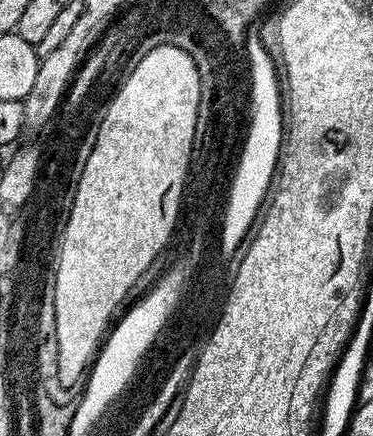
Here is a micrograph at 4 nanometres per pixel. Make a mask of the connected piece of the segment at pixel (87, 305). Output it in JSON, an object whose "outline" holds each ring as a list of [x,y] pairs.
{"outline":[[[153,44],[147,58],[131,70],[113,99],[105,108],[91,158],[83,166],[79,190],[69,211],[65,235],[60,237],[61,256],[55,260],[55,275],[51,281],[55,300],[55,334],[58,335],[58,372],[55,380],[63,387],[79,385],[86,379],[90,367],[111,328],[109,319],[118,315],[117,307],[129,296],[129,291],[141,280],[141,275],[157,260],[157,255],[169,244],[177,215],[181,212],[181,195],[187,191],[190,156],[196,114],[200,104],[199,70],[179,46]]]}

